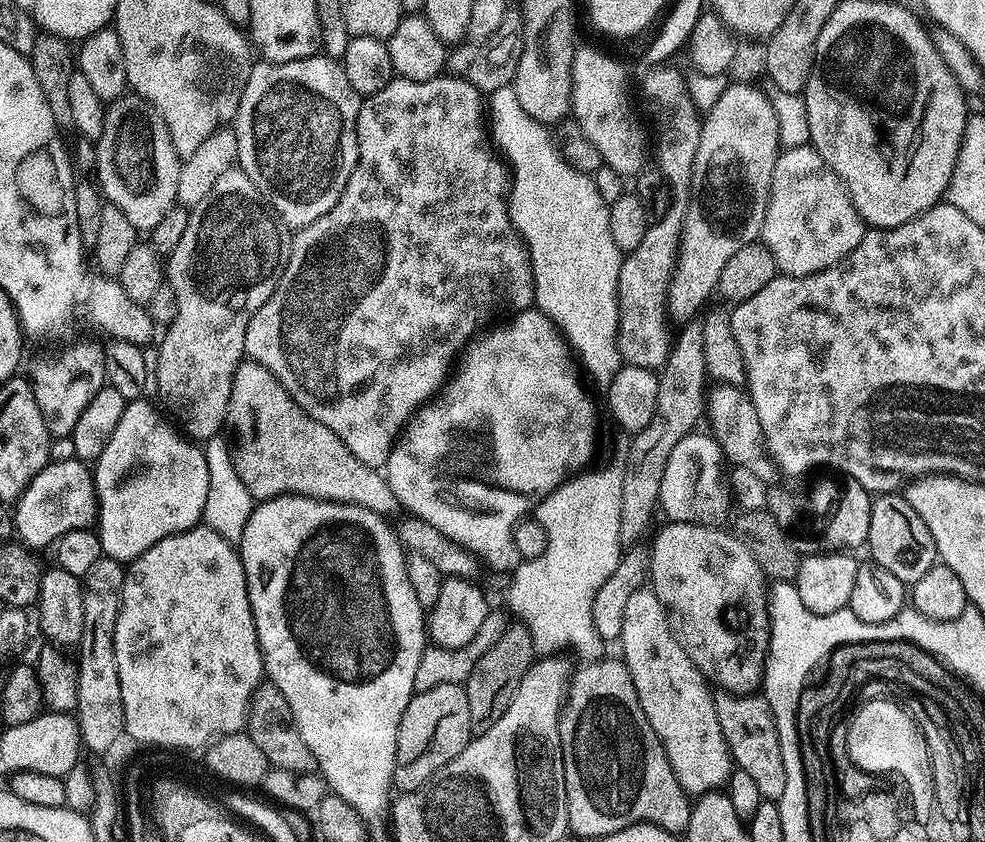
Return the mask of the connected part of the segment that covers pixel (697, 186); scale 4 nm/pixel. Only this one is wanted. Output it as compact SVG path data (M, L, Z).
M732 84L729 88L724 88L720 92L720 97L712 104L709 112L705 111L702 116L700 126L700 141L698 142L698 154L694 156L694 174L692 175L692 186L688 197L688 213L684 219L684 238L680 243L680 257L676 260L676 272L672 275L672 282L668 288L668 312L676 321L687 322L697 315L696 311L703 306L704 302L719 289L722 270L726 267L726 262L742 246L757 243L758 237L764 231L764 219L766 218L766 206L768 205L768 191L772 185L772 171L774 162L780 157L782 145L778 134L778 118L774 114L774 106L769 93L763 92L760 88L755 88L752 84Z

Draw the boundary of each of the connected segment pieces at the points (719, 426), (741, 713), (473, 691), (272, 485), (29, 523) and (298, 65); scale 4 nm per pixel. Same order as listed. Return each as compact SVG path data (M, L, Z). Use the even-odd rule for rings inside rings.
M716 384L706 396L706 416L712 422L711 431L725 457L736 466L745 467L755 477L760 478L767 486L781 479L782 471L776 464L764 441L762 422L758 422L758 410L754 410L754 402L743 389L729 384ZM713 391L713 392L712 392Z
M720 690L715 693L714 699L718 726L722 726L733 765L746 770L763 799L780 800L782 789L786 786L786 769L782 762L782 746L778 746L778 726L774 726L774 714L770 714L770 706L763 695Z
M521 622L509 623L508 629L478 658L470 678L463 683L466 690L466 702L470 702L470 722L472 723L473 733L479 734L490 730L502 714L506 714L506 706L514 698L526 670L537 659L538 653L534 646L534 638L527 625Z
M245 359L234 374L226 424L229 429L232 427L234 470L238 470L238 478L250 490L253 501L273 500L276 496L309 496L357 504L385 518L391 517L391 512L401 511L385 473L366 466L366 462L358 462L346 442L334 430L306 414L290 398L282 382L256 360Z
M83 460L50 462L15 501L12 522L19 543L29 550L55 545L66 530L92 528L96 523L96 478Z
M317 54L281 64L253 63L234 121L238 167L258 186L289 229L299 230L322 218L342 198L342 190L346 190L346 182L350 182L350 174L354 174L358 162L356 127L361 99L346 79L343 63L336 58Z

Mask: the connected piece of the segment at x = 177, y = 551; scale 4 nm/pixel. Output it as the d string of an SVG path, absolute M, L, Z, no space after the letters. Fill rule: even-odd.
M201 522L195 528L154 542L154 546L143 549L142 554L137 556L140 557L136 561L133 559L127 565L124 573L121 606L118 610L117 626L114 627L113 640L114 658L117 659L118 682L121 683L124 731L128 736L132 735L134 739L141 740L144 744L152 744L148 746L159 746L164 750L200 747L200 749L203 749L211 744L214 739L234 734L247 725L248 709L252 707L252 695L266 676L258 634L250 610L246 574L240 561L237 545L233 541L222 538L222 534L218 534L218 530L210 530L207 524Z

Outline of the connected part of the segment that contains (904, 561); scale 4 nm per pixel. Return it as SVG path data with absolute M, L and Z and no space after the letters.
M880 494L873 499L866 552L872 555L869 556L871 563L882 566L882 570L890 570L890 574L906 586L916 584L938 560L930 526L918 518L918 510L900 494Z

